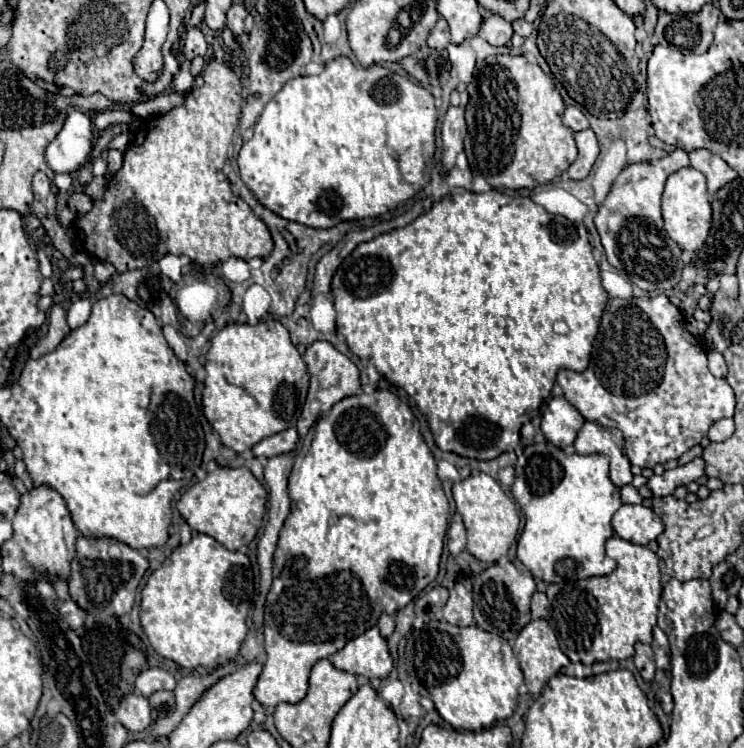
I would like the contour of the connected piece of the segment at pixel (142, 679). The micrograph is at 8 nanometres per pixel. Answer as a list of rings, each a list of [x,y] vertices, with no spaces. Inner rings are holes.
[[[150,667],[136,677],[136,691],[144,697],[150,697],[152,693],[162,691],[162,689],[172,691],[174,687],[176,687],[174,675],[168,673],[166,669],[160,669],[160,667]]]

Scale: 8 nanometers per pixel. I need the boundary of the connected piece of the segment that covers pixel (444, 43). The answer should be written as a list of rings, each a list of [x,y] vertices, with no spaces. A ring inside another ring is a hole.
[[[440,19],[432,31],[432,35],[428,37],[428,45],[434,49],[444,49],[450,45],[450,29],[448,23],[444,19]]]

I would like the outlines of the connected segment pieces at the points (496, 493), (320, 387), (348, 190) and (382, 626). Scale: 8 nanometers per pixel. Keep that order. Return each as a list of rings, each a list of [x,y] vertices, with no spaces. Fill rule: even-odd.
[[[486,473],[470,475],[452,487],[452,495],[456,501],[456,513],[460,513],[466,531],[468,531],[468,543],[466,549],[484,563],[496,563],[502,555],[508,553],[508,547],[516,541],[518,529],[520,529],[520,517],[516,511],[516,505],[508,495],[502,491],[498,481],[494,481]]]
[[[314,341],[306,349],[304,359],[306,359],[308,373],[310,373],[310,391],[308,391],[308,399],[304,403],[304,409],[300,413],[300,421],[296,425],[300,441],[304,441],[304,435],[314,425],[314,421],[320,417],[320,413],[326,413],[336,401],[340,401],[344,397],[356,395],[358,389],[360,389],[360,371],[358,371],[358,367],[352,363],[350,357],[340,353],[332,343],[328,343],[328,341]]]
[[[338,57],[338,59],[330,61],[318,77],[310,77],[310,75],[296,77],[296,79],[288,81],[288,85],[284,85],[284,89],[272,101],[268,101],[268,105],[264,107],[264,111],[254,127],[252,139],[246,141],[240,149],[240,155],[238,155],[240,177],[264,207],[268,207],[270,211],[274,211],[276,215],[280,215],[284,219],[290,219],[290,221],[296,221],[296,223],[302,223],[308,227],[326,229],[326,227],[334,227],[342,221],[380,217],[388,211],[394,211],[400,203],[406,203],[408,199],[412,199],[418,191],[422,191],[430,183],[428,161],[430,161],[430,157],[434,159],[434,151],[436,151],[436,143],[434,143],[436,121],[438,121],[438,111],[434,107],[434,97],[420,83],[414,83],[408,77],[396,75],[382,65],[356,67],[348,57]]]
[[[382,613],[380,619],[378,619],[378,629],[380,629],[380,633],[382,633],[384,637],[390,637],[392,631],[394,631],[394,627],[396,627],[394,617],[388,615],[388,613]]]

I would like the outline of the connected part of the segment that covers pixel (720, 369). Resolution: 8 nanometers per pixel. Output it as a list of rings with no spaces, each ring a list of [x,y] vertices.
[[[708,351],[708,369],[712,371],[714,377],[726,377],[726,361],[722,357],[722,353],[718,351]]]

